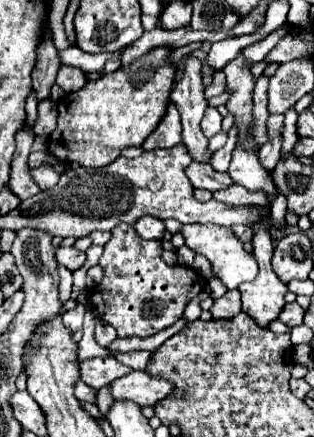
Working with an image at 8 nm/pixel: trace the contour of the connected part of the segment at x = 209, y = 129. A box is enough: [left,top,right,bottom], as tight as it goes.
[200,107,222,139]

